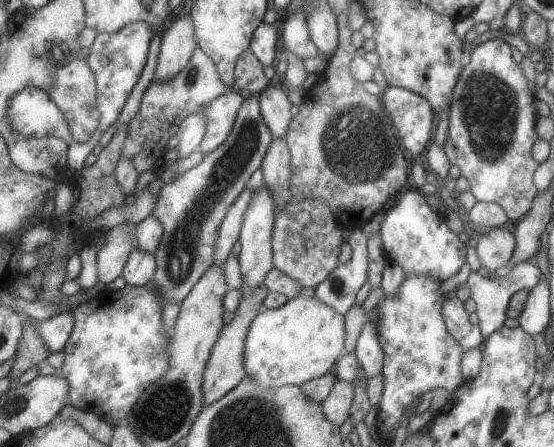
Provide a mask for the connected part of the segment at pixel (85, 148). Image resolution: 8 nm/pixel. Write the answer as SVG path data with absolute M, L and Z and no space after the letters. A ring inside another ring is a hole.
M135 21L114 33L96 33L90 48L85 51L87 64L93 70L97 81L97 107L102 115L99 117L99 126L95 132L92 132L91 138L86 143L71 142L71 148L66 148L66 161L70 177L75 172L82 170L85 157L95 148L95 144L99 142L99 136L106 131L110 124L118 120L120 110L142 73L148 54L148 44L154 34L154 28L143 21Z

